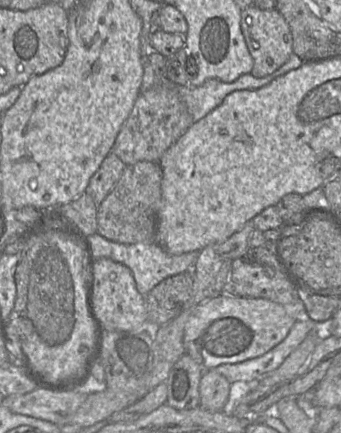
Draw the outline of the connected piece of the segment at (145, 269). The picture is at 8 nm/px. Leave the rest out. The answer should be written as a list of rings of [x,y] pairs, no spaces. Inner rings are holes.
[[[98,232],[88,237],[94,257],[96,259],[109,258],[127,266],[132,271],[138,291],[144,296],[165,278],[192,271],[200,253],[200,251],[193,251],[181,255],[171,255],[156,242],[123,244],[110,241]]]

